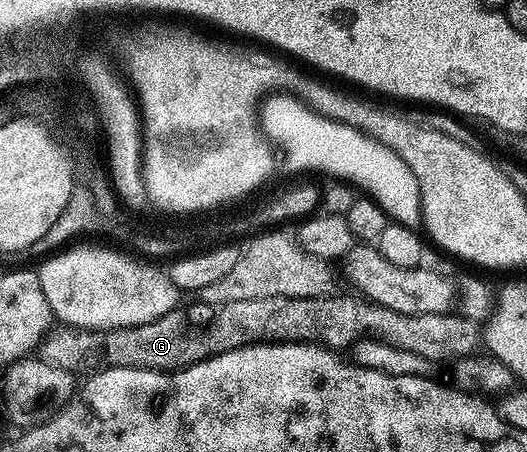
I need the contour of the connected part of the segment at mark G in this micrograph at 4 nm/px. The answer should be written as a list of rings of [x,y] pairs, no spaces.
[[[340,294],[338,297],[325,298],[325,299],[289,299],[287,297],[266,297],[258,298],[257,300],[247,301],[232,301],[229,304],[225,304],[223,307],[215,308],[215,315],[208,323],[201,323],[193,325],[191,320],[182,310],[176,309],[173,311],[166,311],[161,317],[156,319],[149,319],[146,321],[140,321],[131,324],[129,327],[109,327],[106,331],[93,331],[89,327],[68,327],[66,325],[56,326],[54,329],[48,330],[41,339],[41,358],[46,365],[56,366],[57,369],[63,369],[72,371],[74,373],[94,373],[104,367],[132,367],[133,369],[153,369],[154,371],[177,371],[181,367],[188,367],[194,363],[200,363],[205,361],[209,357],[214,355],[220,355],[221,353],[229,353],[233,349],[238,347],[247,347],[250,343],[321,343],[324,347],[330,347],[332,349],[347,349],[351,344],[360,337],[374,337],[382,340],[383,343],[389,343],[399,349],[405,349],[411,353],[417,353],[417,357],[425,357],[425,361],[436,365],[442,365],[442,363],[448,363],[448,365],[454,365],[461,359],[470,359],[480,350],[481,347],[481,327],[478,322],[471,320],[469,317],[462,313],[448,313],[442,315],[441,313],[423,313],[421,315],[406,315],[405,313],[397,313],[393,309],[385,309],[381,305],[370,301],[364,301],[362,298],[354,297],[350,299],[349,296]]]

